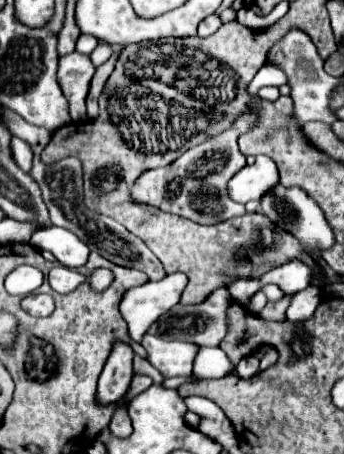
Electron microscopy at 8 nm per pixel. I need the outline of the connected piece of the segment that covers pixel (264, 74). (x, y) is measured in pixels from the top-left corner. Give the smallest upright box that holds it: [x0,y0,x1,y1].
[248,65,286,97]

